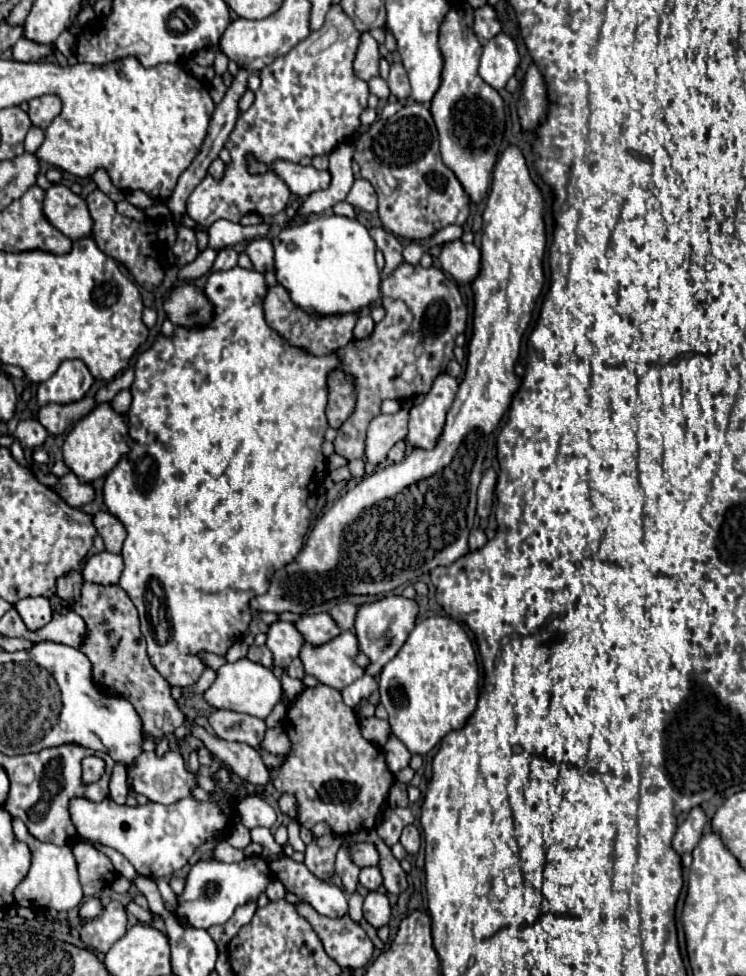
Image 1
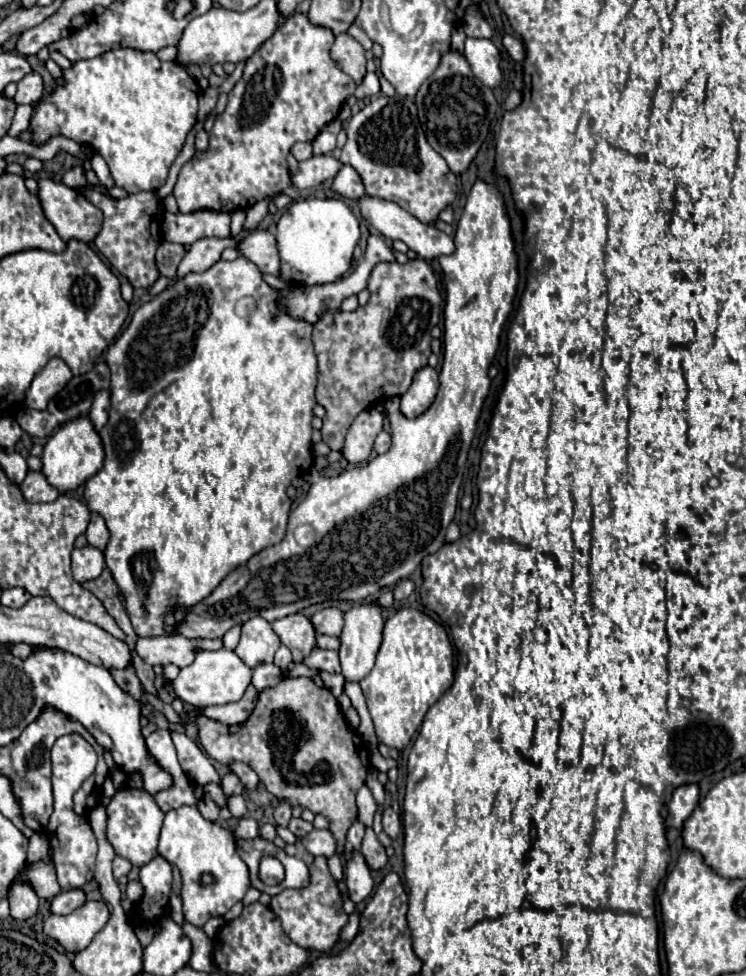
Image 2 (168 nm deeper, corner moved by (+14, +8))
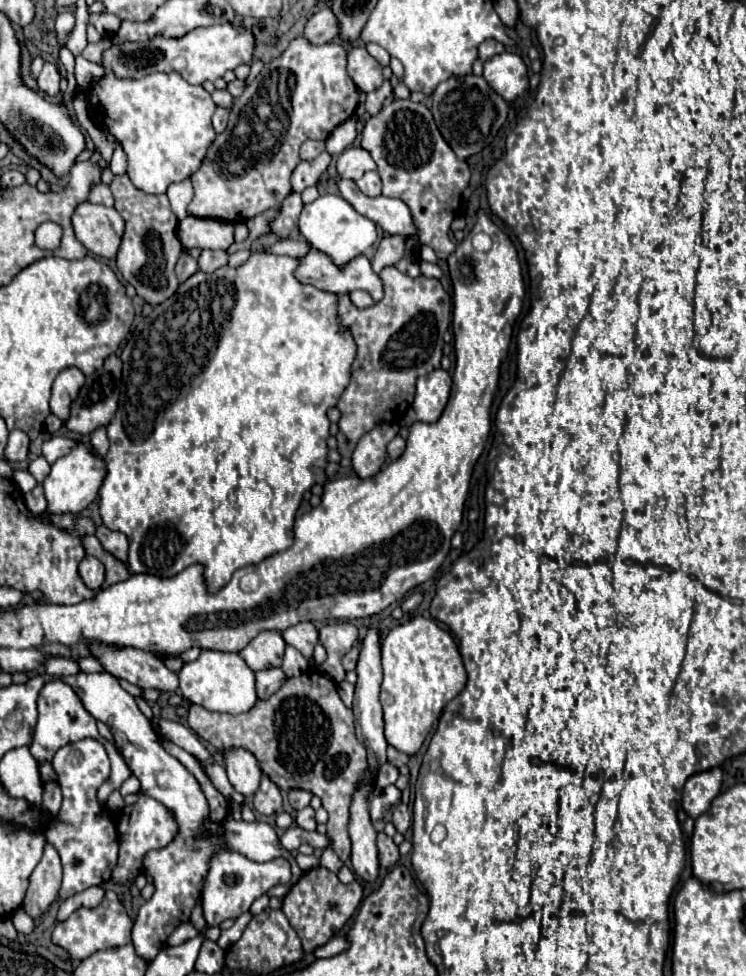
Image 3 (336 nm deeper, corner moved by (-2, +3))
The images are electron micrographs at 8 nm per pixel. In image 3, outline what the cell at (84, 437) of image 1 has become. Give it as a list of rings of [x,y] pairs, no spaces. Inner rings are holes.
[[[80,442],[76,448],[72,448],[72,452],[68,456],[62,456],[60,460],[56,460],[52,464],[50,474],[42,482],[44,496],[46,496],[46,502],[48,502],[46,514],[48,516],[54,516],[54,514],[80,514],[98,496],[98,490],[102,486],[104,476],[106,476],[104,460],[98,458],[92,452],[90,446],[84,446]]]

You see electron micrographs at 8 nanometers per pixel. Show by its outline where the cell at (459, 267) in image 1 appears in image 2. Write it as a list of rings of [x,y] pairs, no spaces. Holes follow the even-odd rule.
[[[362,197],[358,201],[360,205],[360,211],[364,215],[364,219],[370,221],[372,227],[376,227],[386,239],[400,239],[404,241],[412,251],[416,251],[422,259],[426,261],[432,261],[432,259],[438,259],[440,255],[452,255],[452,251],[456,249],[454,247],[454,239],[450,235],[446,235],[444,231],[436,229],[434,225],[426,225],[426,223],[420,223],[416,217],[408,215],[402,207],[398,207],[396,203],[390,203],[390,201],[382,201],[382,199],[376,199],[376,197]]]

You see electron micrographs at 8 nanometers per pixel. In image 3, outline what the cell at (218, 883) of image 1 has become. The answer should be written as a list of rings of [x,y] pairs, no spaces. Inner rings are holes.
[[[222,850],[212,858],[210,870],[206,876],[206,884],[202,890],[204,918],[206,918],[208,926],[218,926],[226,918],[238,918],[240,914],[248,912],[250,904],[258,896],[266,894],[272,886],[286,884],[286,882],[290,882],[290,864],[284,858],[276,858],[276,860],[258,864],[258,862],[244,858],[242,854]]]

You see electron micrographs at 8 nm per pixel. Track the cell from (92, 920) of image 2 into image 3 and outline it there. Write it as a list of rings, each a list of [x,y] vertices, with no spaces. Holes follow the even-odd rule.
[[[106,890],[104,900],[96,908],[78,908],[68,920],[58,922],[54,928],[52,940],[58,946],[62,946],[72,960],[84,960],[98,950],[130,944],[130,930],[132,930],[132,920],[126,914],[126,908],[122,906],[122,902],[118,900],[118,894],[114,890]]]

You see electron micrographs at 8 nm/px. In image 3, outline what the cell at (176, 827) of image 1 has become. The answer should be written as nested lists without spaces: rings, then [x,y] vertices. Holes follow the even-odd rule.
[[[140,794],[136,804],[132,804],[132,810],[128,810],[128,814],[122,812],[120,826],[118,826],[118,836],[120,836],[118,864],[112,870],[110,882],[130,886],[132,880],[140,874],[144,854],[150,850],[156,850],[156,848],[164,848],[174,838],[174,834],[176,834],[176,820],[166,810],[166,806],[146,794]]]

